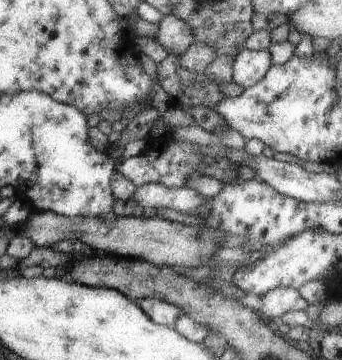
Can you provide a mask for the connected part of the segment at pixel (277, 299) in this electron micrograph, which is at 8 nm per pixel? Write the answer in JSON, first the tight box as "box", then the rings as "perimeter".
{"box":[258,287,309,321],"perimeter":[[[287,287],[267,291],[260,299],[262,307],[258,312],[274,321],[278,321],[288,311],[306,311],[309,305],[297,289]]]}

